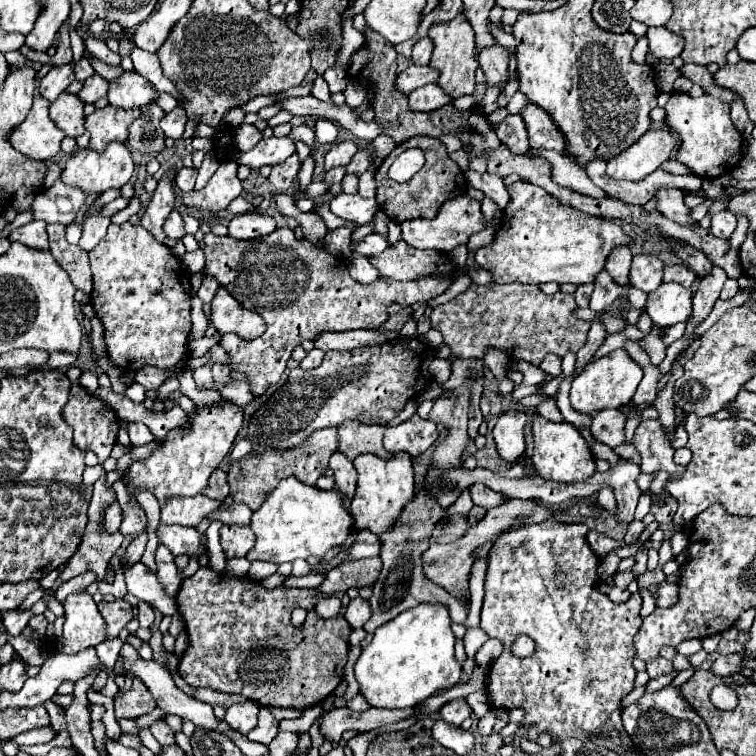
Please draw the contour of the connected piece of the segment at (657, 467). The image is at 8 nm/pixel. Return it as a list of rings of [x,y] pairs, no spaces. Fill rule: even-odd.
[[[642,421],[642,427],[636,429],[634,445],[638,453],[642,455],[642,471],[654,473],[654,471],[666,471],[670,477],[682,477],[684,465],[674,463],[674,449],[666,441],[664,431],[658,421]]]

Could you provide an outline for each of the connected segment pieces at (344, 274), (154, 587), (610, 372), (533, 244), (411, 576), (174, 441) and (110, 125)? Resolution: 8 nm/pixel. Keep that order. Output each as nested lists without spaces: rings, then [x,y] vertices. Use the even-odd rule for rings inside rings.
[[[280,227],[266,237],[258,237],[256,241],[236,241],[232,237],[218,237],[214,233],[204,235],[204,253],[206,253],[206,271],[208,275],[216,277],[220,285],[224,285],[240,305],[250,311],[256,311],[266,321],[266,331],[252,341],[246,341],[236,334],[223,335],[220,345],[226,349],[230,369],[244,373],[246,383],[250,385],[252,395],[262,395],[268,387],[276,385],[282,377],[290,353],[298,347],[304,339],[318,339],[326,331],[350,331],[350,329],[376,329],[380,323],[386,321],[386,307],[396,301],[402,307],[412,307],[416,303],[428,303],[430,299],[442,295],[452,279],[450,277],[424,277],[416,281],[392,281],[392,279],[378,279],[372,285],[356,283],[348,273],[346,257],[334,257],[324,247],[312,245],[308,239],[296,239],[294,231],[288,227]]]
[[[136,563],[130,569],[124,571],[128,593],[138,597],[140,601],[150,603],[154,609],[158,609],[162,615],[174,615],[178,605],[174,597],[168,597],[164,593],[164,587],[160,585],[160,579],[156,571],[148,569],[144,563]]]
[[[616,349],[602,359],[588,363],[584,371],[572,381],[572,389],[570,389],[572,407],[578,413],[586,413],[586,415],[594,411],[602,411],[602,409],[620,409],[632,403],[636,387],[642,381],[642,375],[644,375],[642,367],[634,363],[624,349]]]
[[[516,181],[508,185],[508,193],[512,199],[504,209],[494,243],[476,251],[478,265],[488,269],[496,283],[594,283],[608,255],[616,247],[632,243],[616,223],[562,205],[538,185]],[[602,229],[606,229],[606,241],[600,235]]]
[[[420,489],[414,499],[404,507],[400,519],[396,521],[394,529],[390,533],[380,535],[382,541],[382,551],[380,551],[380,559],[382,559],[382,571],[380,577],[374,585],[372,597],[370,597],[370,605],[372,605],[372,617],[368,619],[368,623],[364,625],[364,629],[368,633],[374,633],[376,627],[380,627],[382,623],[390,621],[392,617],[396,617],[398,613],[412,609],[414,605],[428,601],[428,603],[444,603],[450,607],[450,617],[454,623],[464,623],[468,617],[468,609],[462,607],[444,587],[434,585],[430,579],[424,577],[422,573],[422,553],[428,549],[428,537],[434,529],[434,525],[440,521],[440,517],[444,515],[444,509],[432,499],[428,497],[428,491]]]
[[[222,403],[220,409],[200,407],[198,413],[190,415],[190,433],[182,435],[182,429],[174,429],[168,433],[164,445],[156,449],[148,459],[134,461],[130,465],[130,481],[126,485],[132,499],[136,493],[150,491],[160,507],[166,505],[170,497],[192,497],[202,493],[208,487],[210,473],[218,467],[224,455],[230,451],[232,441],[242,427],[242,409],[232,403]]]
[[[108,105],[104,109],[96,109],[92,115],[86,117],[86,129],[90,133],[88,149],[104,151],[108,143],[120,141],[126,143],[130,125],[140,117],[140,109],[120,109]]]

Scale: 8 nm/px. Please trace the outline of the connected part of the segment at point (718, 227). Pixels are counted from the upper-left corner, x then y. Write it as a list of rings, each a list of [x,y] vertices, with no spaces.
[[[722,211],[722,213],[712,215],[710,231],[712,231],[714,237],[730,239],[730,235],[734,233],[734,229],[736,229],[736,217],[734,217],[732,211]]]

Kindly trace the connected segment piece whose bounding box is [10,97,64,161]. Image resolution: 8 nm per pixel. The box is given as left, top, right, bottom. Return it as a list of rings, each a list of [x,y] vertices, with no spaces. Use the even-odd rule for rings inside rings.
[[[44,97],[34,99],[28,117],[10,135],[14,149],[40,161],[58,155],[62,139],[64,133],[48,117],[48,101],[44,101]]]

